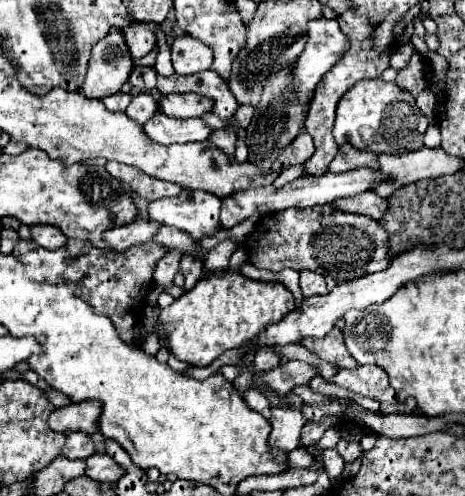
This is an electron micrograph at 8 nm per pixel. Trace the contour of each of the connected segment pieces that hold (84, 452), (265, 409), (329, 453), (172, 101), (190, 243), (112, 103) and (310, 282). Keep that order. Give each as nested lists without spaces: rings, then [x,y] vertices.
[[[72,432],[66,436],[66,444],[62,448],[62,456],[68,456],[70,460],[76,460],[76,458],[88,458],[92,456],[96,450],[94,450],[94,444],[90,440],[88,434],[84,432]]]
[[[250,388],[250,390],[246,390],[246,392],[242,394],[242,398],[244,398],[244,402],[248,404],[250,410],[262,414],[264,418],[270,418],[270,404],[266,404],[266,398],[264,398],[258,390]]]
[[[324,450],[322,458],[324,458],[324,468],[326,468],[328,476],[330,478],[340,478],[342,468],[344,468],[344,460],[338,456],[338,452],[336,450]]]
[[[194,92],[184,94],[166,94],[158,100],[158,112],[174,118],[198,118],[210,112],[212,104],[206,96],[198,96]]]
[[[160,226],[158,232],[154,234],[152,242],[164,246],[168,252],[170,250],[178,250],[182,254],[192,254],[194,258],[198,258],[198,244],[190,238],[190,234],[170,228],[170,226]]]
[[[116,92],[112,96],[106,96],[102,102],[104,106],[110,110],[110,112],[124,112],[126,106],[130,104],[130,94],[124,94],[124,92]]]
[[[300,272],[300,288],[302,288],[304,298],[328,292],[326,280],[322,278],[322,274],[316,274],[316,272]]]

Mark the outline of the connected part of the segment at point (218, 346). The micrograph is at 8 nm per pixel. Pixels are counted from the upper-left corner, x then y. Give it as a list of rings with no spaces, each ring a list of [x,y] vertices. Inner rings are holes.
[[[222,272],[212,278],[202,278],[192,290],[184,292],[180,298],[176,298],[168,308],[160,310],[158,326],[166,334],[170,352],[184,362],[190,362],[194,366],[208,366],[216,356],[230,348],[240,348],[246,342],[250,342],[254,336],[264,332],[270,324],[276,324],[286,318],[294,310],[294,296],[292,292],[280,284],[280,282],[256,282],[242,274],[228,274]]]

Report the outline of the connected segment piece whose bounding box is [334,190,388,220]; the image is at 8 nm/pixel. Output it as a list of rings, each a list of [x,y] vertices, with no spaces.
[[[366,190],[354,198],[338,198],[334,200],[334,208],[342,212],[354,212],[354,214],[364,214],[374,220],[380,220],[382,214],[386,212],[388,204],[380,196],[374,196],[374,192]]]

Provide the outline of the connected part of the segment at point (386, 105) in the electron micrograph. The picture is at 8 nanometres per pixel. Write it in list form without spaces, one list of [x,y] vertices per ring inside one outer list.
[[[382,78],[362,80],[354,84],[338,102],[334,138],[336,144],[350,144],[364,152],[376,154],[402,154],[418,150],[424,146],[424,134],[428,128],[428,118],[416,106],[414,96],[394,82],[384,82]]]

